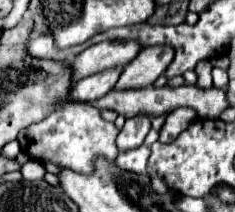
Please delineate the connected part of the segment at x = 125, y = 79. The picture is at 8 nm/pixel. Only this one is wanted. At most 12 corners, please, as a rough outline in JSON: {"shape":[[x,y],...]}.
{"shape":[[170,46],[142,48],[116,90],[148,88],[174,58]]}

